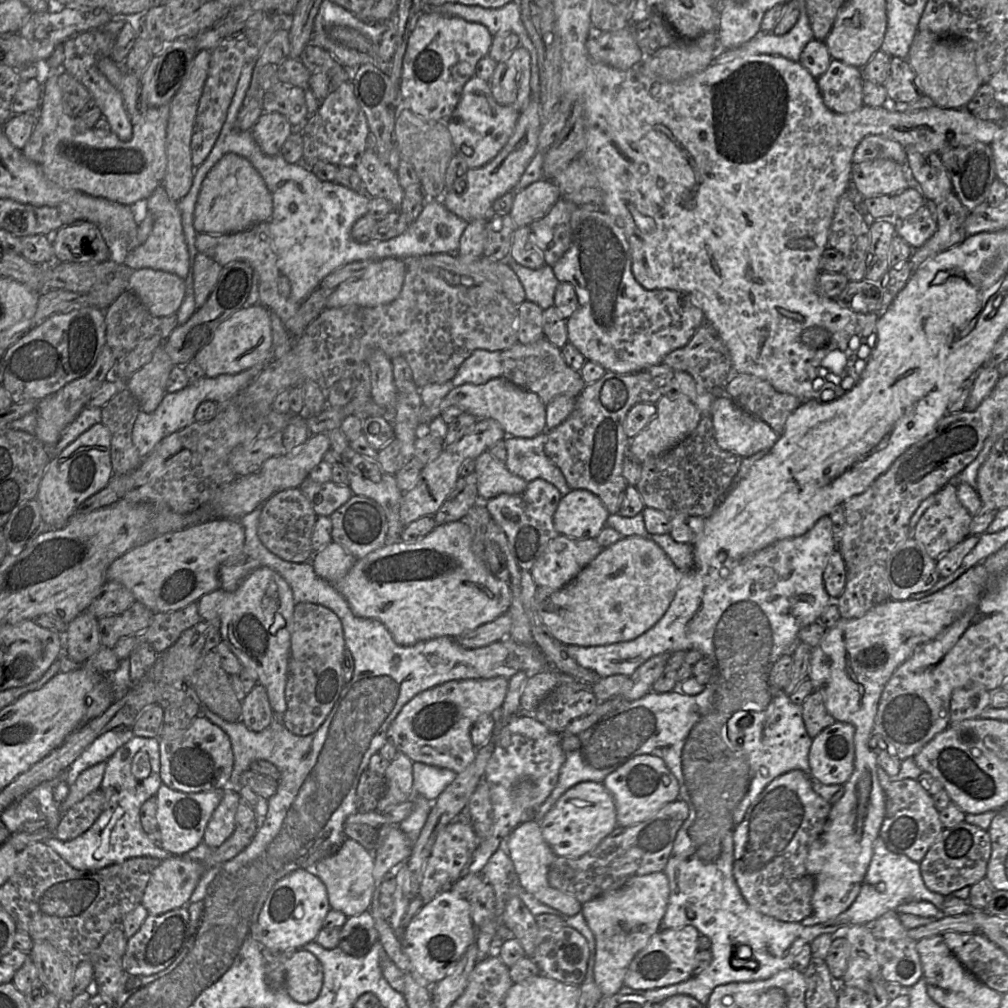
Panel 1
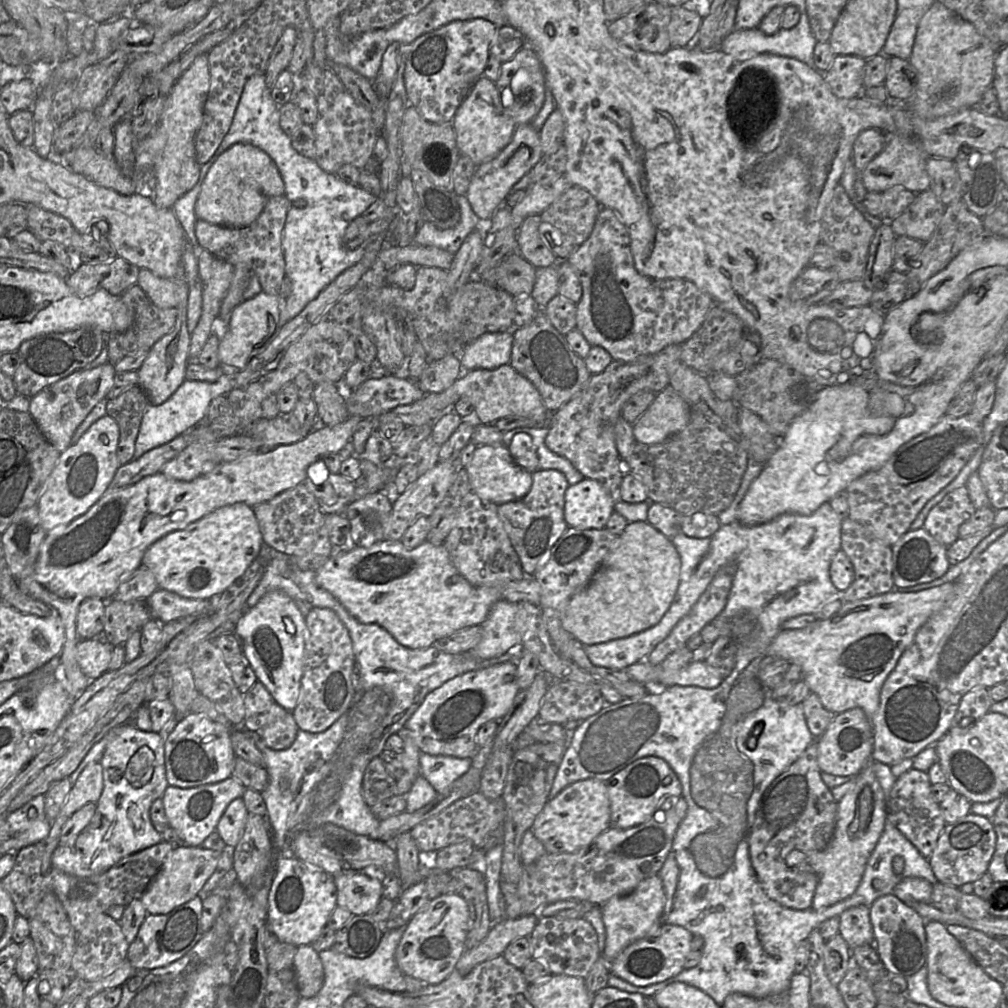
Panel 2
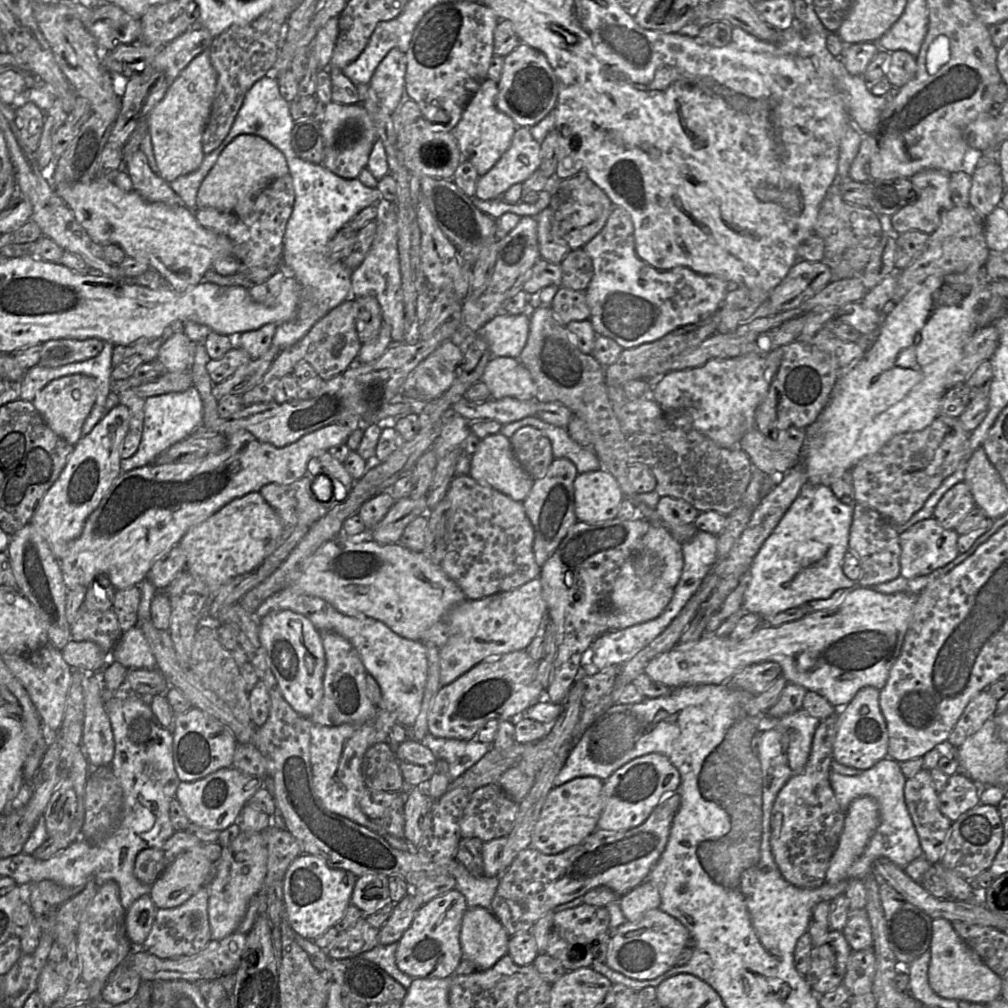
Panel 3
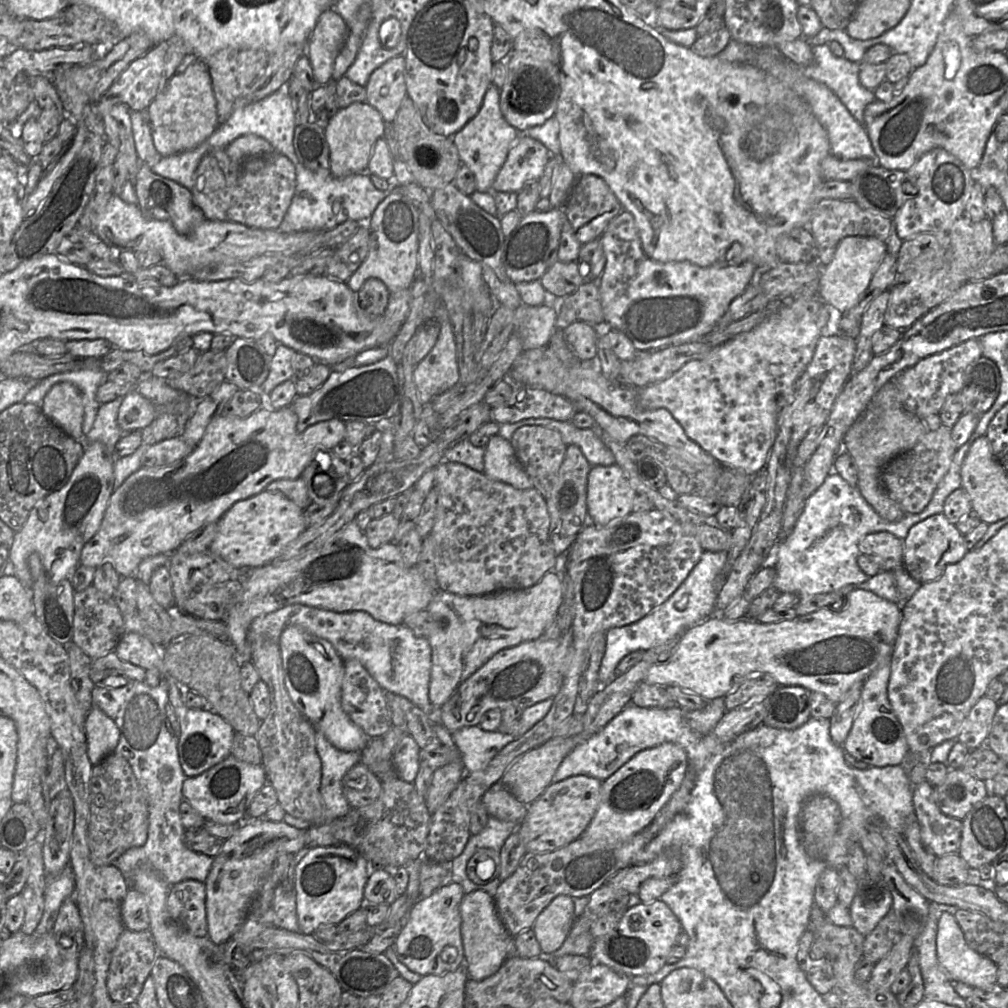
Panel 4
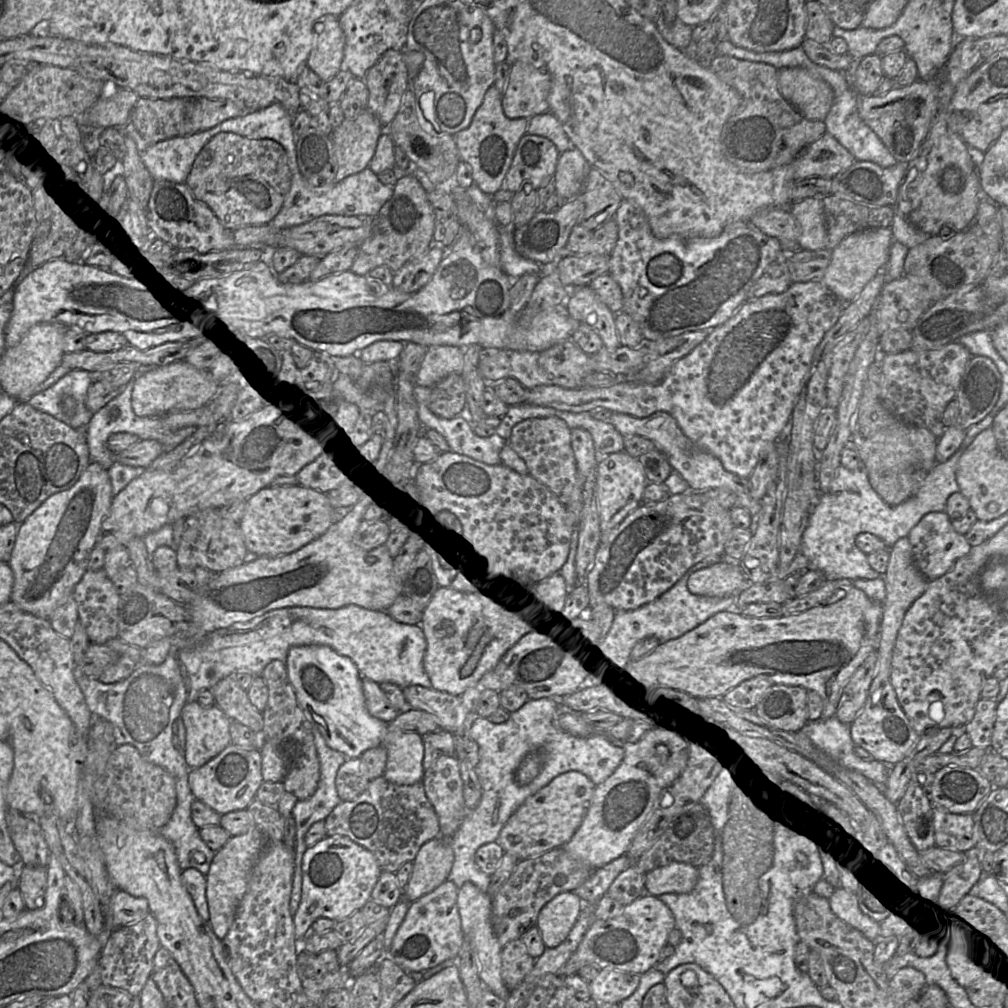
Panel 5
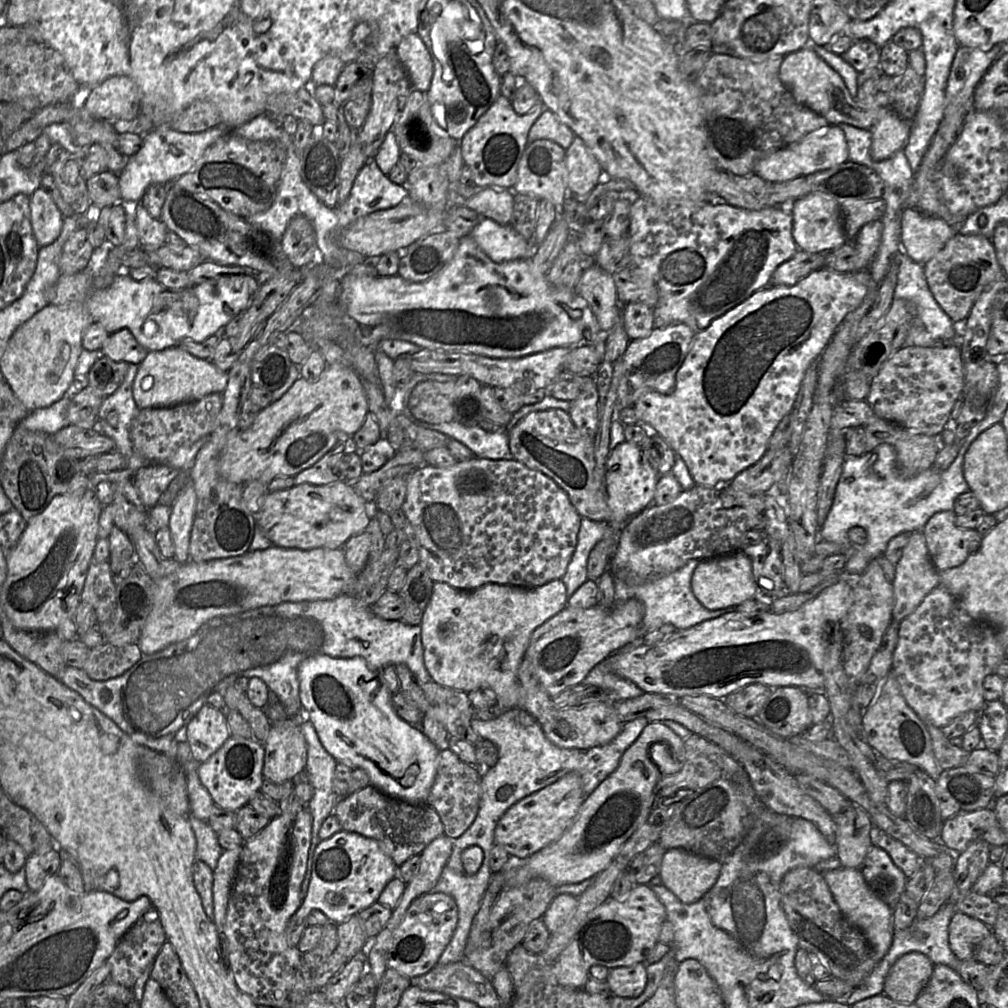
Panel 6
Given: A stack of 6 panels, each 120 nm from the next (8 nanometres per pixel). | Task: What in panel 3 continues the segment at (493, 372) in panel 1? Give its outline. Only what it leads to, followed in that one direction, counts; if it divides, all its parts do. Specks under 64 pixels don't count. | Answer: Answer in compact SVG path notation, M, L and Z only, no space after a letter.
M498 313L478 332L489 345L492 357L519 359L529 335L529 313L509 315Z

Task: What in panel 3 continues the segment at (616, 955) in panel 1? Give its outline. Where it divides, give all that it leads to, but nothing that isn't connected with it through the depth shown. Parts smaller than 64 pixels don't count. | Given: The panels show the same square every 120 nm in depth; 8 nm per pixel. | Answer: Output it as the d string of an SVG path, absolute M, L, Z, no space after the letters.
M646 879L639 886L623 895L618 903L626 921L635 922L645 912L659 908L661 898L655 884Z

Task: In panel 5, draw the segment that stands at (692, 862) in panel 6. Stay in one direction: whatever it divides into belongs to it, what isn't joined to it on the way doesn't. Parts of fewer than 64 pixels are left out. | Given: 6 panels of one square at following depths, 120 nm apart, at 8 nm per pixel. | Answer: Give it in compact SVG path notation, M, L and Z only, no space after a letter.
M672 862L646 873L645 890L653 896L665 893L690 893L698 880L698 867L688 863Z

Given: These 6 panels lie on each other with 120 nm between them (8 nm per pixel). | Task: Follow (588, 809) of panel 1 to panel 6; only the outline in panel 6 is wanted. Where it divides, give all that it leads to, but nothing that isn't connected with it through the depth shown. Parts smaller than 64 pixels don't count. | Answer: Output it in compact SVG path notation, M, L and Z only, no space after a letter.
M576 772L567 773L511 806L496 825L495 844L502 846L513 859L527 859L563 835L577 816L585 798L580 775Z

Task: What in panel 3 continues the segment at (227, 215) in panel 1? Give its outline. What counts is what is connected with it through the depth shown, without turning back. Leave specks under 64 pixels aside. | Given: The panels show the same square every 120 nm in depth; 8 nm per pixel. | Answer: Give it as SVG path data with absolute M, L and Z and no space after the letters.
M238 135L223 150L215 165L203 180L197 194L197 209L215 208L248 216L257 195L276 179L289 173L284 154L261 136Z

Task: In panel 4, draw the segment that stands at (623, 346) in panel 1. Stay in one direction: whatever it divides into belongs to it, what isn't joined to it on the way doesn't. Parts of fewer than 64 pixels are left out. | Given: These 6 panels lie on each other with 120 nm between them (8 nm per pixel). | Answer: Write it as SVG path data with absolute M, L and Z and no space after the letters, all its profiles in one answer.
M622 209L600 236L606 257L598 284L604 314L604 327L623 332L640 351L655 350L699 340L713 331L730 303L754 281L756 265L744 260L734 263L721 259L708 267L688 261L662 263L649 258L642 249L633 215Z

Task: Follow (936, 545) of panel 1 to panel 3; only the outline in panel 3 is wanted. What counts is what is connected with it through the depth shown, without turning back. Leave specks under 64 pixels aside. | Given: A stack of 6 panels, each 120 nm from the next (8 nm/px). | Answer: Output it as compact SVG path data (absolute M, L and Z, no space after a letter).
M960 482L951 487L938 502L933 518L948 530L957 525L973 510L976 504L968 485Z

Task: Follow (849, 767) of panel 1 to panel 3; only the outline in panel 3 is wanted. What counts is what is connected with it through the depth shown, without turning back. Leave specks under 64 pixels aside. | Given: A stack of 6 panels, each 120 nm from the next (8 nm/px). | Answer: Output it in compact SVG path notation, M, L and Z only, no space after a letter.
M874 687L862 688L839 712L837 733L833 743L833 760L847 767L866 770L884 759L888 753L888 732L879 706L880 691Z

